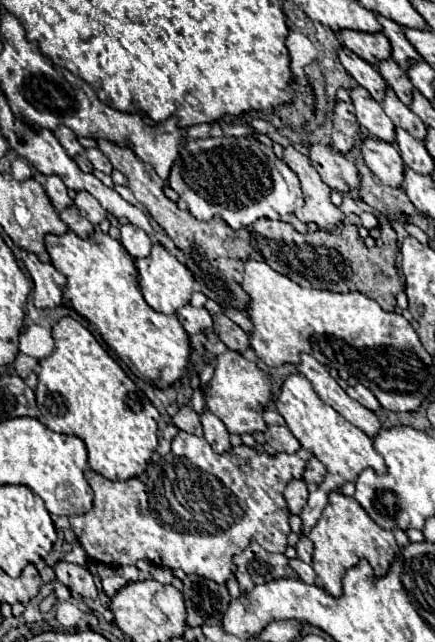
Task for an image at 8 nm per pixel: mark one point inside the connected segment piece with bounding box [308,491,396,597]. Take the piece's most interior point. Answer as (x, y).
(344, 535)

